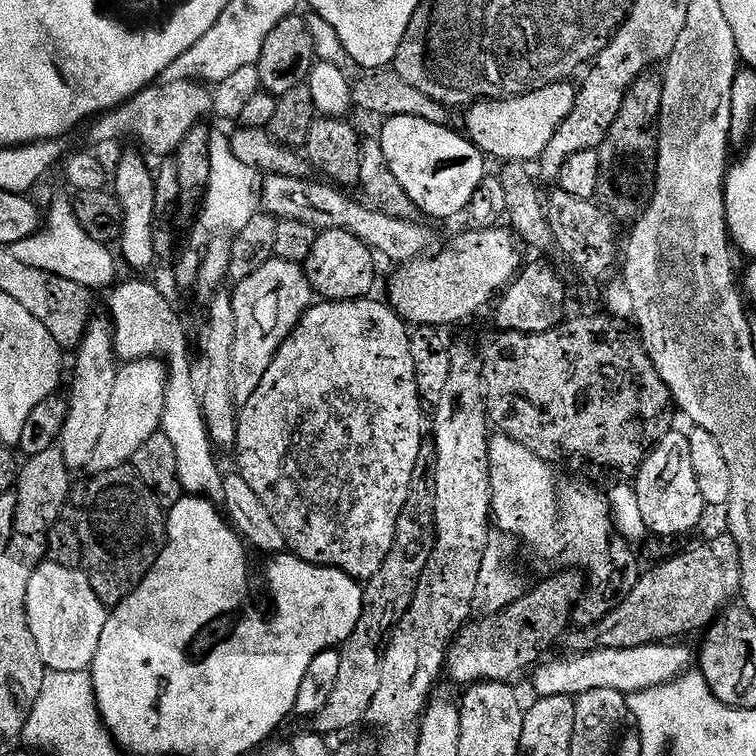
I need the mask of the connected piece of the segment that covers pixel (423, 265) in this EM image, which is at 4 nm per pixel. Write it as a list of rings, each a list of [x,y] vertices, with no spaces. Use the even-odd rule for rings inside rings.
[[[504,226],[471,231],[465,234],[464,244],[457,248],[448,248],[437,256],[425,254],[395,269],[386,300],[401,320],[412,326],[460,324],[479,308],[491,305],[497,293],[516,279],[522,267],[520,252],[516,249],[517,237]]]

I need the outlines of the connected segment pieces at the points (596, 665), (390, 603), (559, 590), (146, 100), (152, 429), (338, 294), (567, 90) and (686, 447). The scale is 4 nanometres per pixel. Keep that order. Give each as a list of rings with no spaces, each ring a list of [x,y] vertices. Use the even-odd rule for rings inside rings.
[[[661,642],[637,648],[597,646],[592,652],[568,654],[565,655],[565,660],[560,660],[557,664],[545,663],[539,670],[533,671],[531,673],[531,676],[533,675],[532,688],[536,691],[537,697],[564,695],[575,698],[590,690],[618,690],[631,694],[654,686],[662,686],[683,676],[693,667],[693,649],[691,652],[690,649],[683,648],[680,644],[683,643]]]
[[[426,438],[418,450],[418,462],[414,466],[412,475],[412,488],[408,491],[406,506],[398,518],[398,526],[394,534],[394,546],[390,546],[390,554],[386,554],[386,562],[378,566],[378,574],[374,574],[363,585],[364,601],[362,602],[362,614],[358,618],[358,626],[350,634],[350,638],[344,641],[339,649],[340,661],[338,662],[338,678],[334,681],[334,691],[330,693],[330,699],[318,715],[311,717],[310,724],[317,733],[348,732],[355,724],[364,724],[370,702],[374,702],[374,694],[378,691],[378,685],[382,679],[382,658],[388,645],[392,632],[396,629],[397,622],[406,614],[410,602],[414,602],[414,590],[418,590],[418,582],[422,578],[422,570],[430,562],[430,554],[436,545],[436,503],[438,502],[438,490],[436,489],[436,442]]]
[[[560,570],[555,574],[557,576],[542,581],[533,592],[525,591],[510,606],[461,628],[445,660],[447,676],[459,686],[467,686],[486,680],[512,682],[515,676],[535,669],[545,659],[544,652],[550,651],[560,639],[560,643],[565,639],[568,623],[571,625],[574,620],[574,609],[585,595],[586,580],[579,571]]]
[[[161,81],[144,88],[126,103],[95,117],[88,130],[85,144],[91,149],[104,148],[120,141],[123,136],[138,133],[145,148],[154,156],[162,158],[175,155],[186,134],[198,126],[207,115],[213,113],[211,91],[197,81]]]
[[[159,359],[134,360],[125,363],[114,378],[114,391],[110,397],[110,410],[106,410],[106,426],[98,446],[94,446],[94,458],[90,458],[87,471],[92,474],[112,471],[127,465],[142,450],[142,446],[155,434],[161,431],[166,406],[166,368]]]
[[[326,230],[317,235],[314,242],[314,250],[310,250],[307,260],[302,267],[307,276],[313,293],[317,297],[329,300],[363,300],[373,295],[372,287],[376,284],[376,260],[371,248],[362,242],[362,238],[356,238],[346,230]]]
[[[565,82],[546,86],[537,92],[527,92],[524,96],[510,96],[498,100],[481,98],[467,109],[468,129],[466,135],[485,157],[492,156],[499,162],[536,162],[544,155],[546,146],[550,146],[550,138],[559,130],[564,121],[576,106],[577,89],[571,88],[571,83]]]
[[[682,431],[667,432],[642,462],[634,481],[638,494],[638,506],[649,533],[655,536],[684,536],[700,524],[706,513],[706,505],[698,490],[698,474],[694,474],[694,462],[690,459],[690,442]]]

